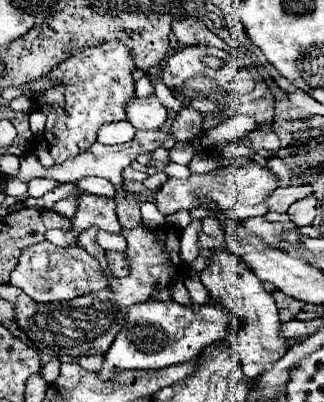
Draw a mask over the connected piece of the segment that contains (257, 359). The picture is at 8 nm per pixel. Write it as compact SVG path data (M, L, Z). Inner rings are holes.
M215 250L209 260L209 266L201 272L201 282L209 290L211 298L219 300L221 306L229 308L233 314L237 314L241 318L241 326L235 332L237 334L235 348L241 356L243 372L249 378L261 376L265 372L265 366L283 358L283 354L287 352L287 342L279 336L281 322L279 322L279 312L275 306L275 300L263 288L263 282L251 272L251 268L247 268L247 264L243 264L241 258L237 258L229 250Z

